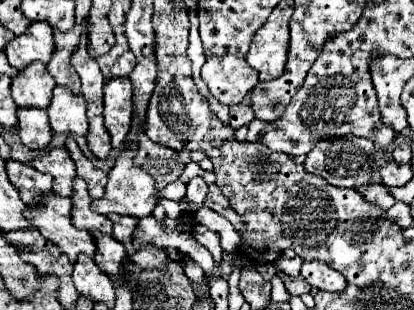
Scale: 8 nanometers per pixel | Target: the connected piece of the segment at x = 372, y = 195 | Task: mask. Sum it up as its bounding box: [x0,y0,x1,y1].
[364,183,396,211]

